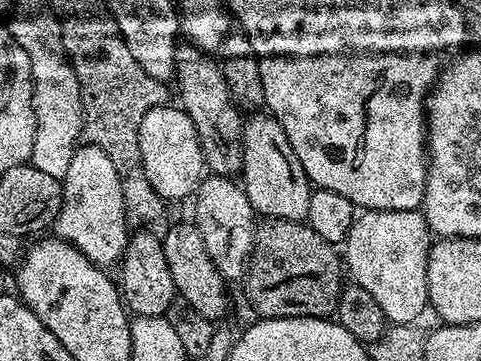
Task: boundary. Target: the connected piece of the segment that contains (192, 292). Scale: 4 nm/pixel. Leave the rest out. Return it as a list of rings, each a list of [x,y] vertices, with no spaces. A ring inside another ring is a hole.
[[[191,220],[180,221],[162,233],[162,240],[166,251],[166,267],[170,267],[170,279],[174,279],[179,300],[194,307],[198,315],[206,315],[206,319],[214,323],[223,322],[223,317],[228,313],[229,286],[218,267],[214,267],[214,259],[210,259],[206,243],[202,243],[200,229]]]

